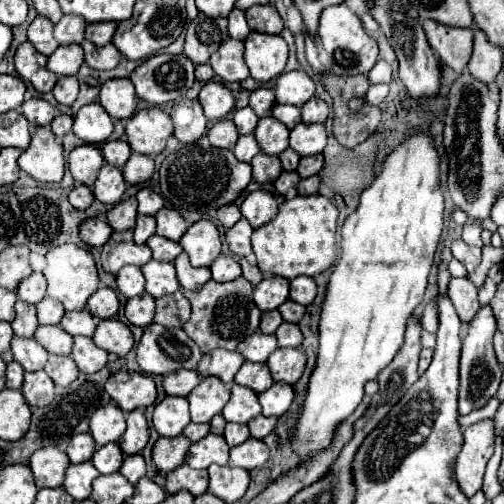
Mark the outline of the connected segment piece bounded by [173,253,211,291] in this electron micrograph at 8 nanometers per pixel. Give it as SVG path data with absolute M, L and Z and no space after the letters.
M181 253L175 261L173 261L175 269L177 269L177 279L181 283L183 289L201 289L209 279L211 279L211 271L209 267L193 267L189 263L187 253Z

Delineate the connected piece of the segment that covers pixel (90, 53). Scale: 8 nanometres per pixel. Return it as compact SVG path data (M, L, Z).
M83 41L81 47L85 49L85 63L91 69L113 69L113 67L117 67L117 63L121 59L121 53L117 51L117 47L113 43L97 47L91 41Z

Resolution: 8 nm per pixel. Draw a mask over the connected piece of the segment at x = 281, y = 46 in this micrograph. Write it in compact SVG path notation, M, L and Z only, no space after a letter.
M251 31L245 39L245 63L253 79L267 83L285 69L287 43L281 35Z

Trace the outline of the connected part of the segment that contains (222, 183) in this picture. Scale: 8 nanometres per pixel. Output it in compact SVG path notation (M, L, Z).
M241 135L233 153L229 149L219 149L219 147L207 147L203 149L201 145L189 145L189 147L183 147L175 153L171 153L163 163L161 163L161 169L159 169L159 185L161 185L161 193L163 197L175 207L175 209L187 209L187 211L199 211L199 213L213 213L215 209L219 209L221 205L227 205L227 203L233 203L237 201L243 191L247 189L249 181L251 181L251 165L249 161L259 153L259 143L255 139L255 135Z

